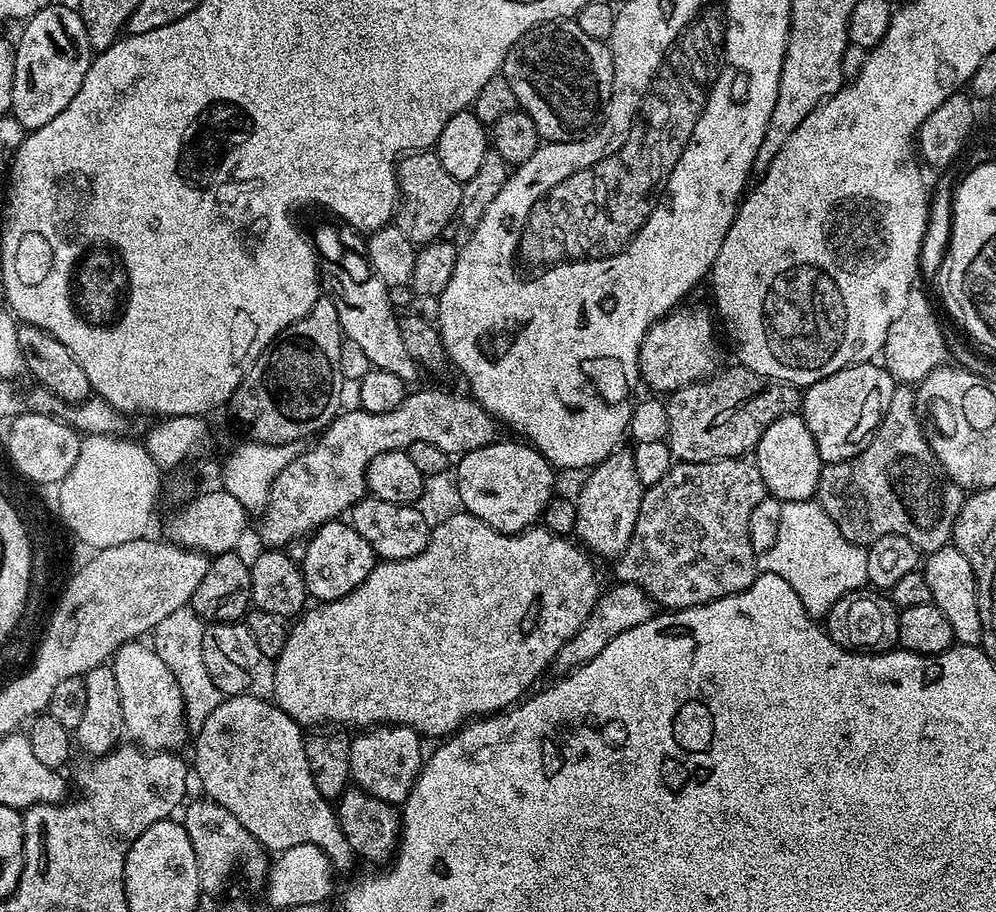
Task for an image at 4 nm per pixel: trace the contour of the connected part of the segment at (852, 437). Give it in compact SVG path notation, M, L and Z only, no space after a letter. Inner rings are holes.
M869 362L846 366L803 389L802 415L810 434L814 434L814 446L818 446L824 464L846 462L846 458L854 458L862 451L882 422L896 387L898 381L883 363Z

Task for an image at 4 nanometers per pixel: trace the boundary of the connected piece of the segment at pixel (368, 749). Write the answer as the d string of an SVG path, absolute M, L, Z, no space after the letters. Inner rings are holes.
M385 724L361 731L353 735L351 741L351 783L382 802L403 805L410 790L416 785L416 779L426 759L426 752L420 749L420 733L401 724Z

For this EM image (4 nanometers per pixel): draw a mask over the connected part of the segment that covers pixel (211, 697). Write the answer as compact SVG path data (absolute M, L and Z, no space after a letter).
M190 606L180 607L168 614L152 632L152 647L155 649L162 662L169 667L182 692L184 704L184 716L188 731L191 735L197 735L206 718L215 708L221 704L224 697L221 691L210 678L206 662L202 657L202 634L206 624Z

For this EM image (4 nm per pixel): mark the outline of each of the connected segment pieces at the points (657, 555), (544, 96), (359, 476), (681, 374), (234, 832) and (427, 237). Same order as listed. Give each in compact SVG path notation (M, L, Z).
M747 455L727 456L724 460L711 460L710 462L677 463L674 470L668 472L666 478L662 478L662 482L647 488L641 498L638 518L634 522L634 534L630 538L626 550L614 564L617 574L620 575L617 577L625 584L633 584L641 588L652 599L653 604L664 610L697 608L703 604L714 602L718 598L726 598L744 592L754 583L758 575L758 554L750 546L750 513L754 511L754 506L758 506L758 502L762 502L765 494L766 489L762 482L762 474L758 474L755 459L749 458Z
M575 19L537 24L509 50L502 75L514 90L516 103L548 142L567 142L580 132L612 98L614 62L605 41L589 38Z
M424 388L421 392L409 391L404 400L394 410L374 414L363 410L341 411L329 422L328 427L311 441L312 448L301 451L274 478L268 501L262 509L264 517L260 520L260 540L272 550L280 550L291 540L307 537L326 522L343 517L359 500L365 499L366 485L364 475L368 464L379 452L399 452L407 450L414 442L431 442L438 450L449 454L473 452L487 444L497 443L498 421L471 395L455 396L452 392L439 392L436 388Z
M684 306L657 320L652 329L646 334L646 338L640 347L640 376L653 388L656 394L671 394L677 392L682 386L692 384L696 380L707 380L717 371L716 365L716 332L712 329L714 316L711 311L704 308L692 308L687 312Z
M207 798L191 800L187 801L183 809L182 823L190 838L190 846L194 846L194 854L198 858L201 893L222 891L235 868L241 868L248 880L263 881L267 877L270 860L261 844L230 811Z
M417 150L407 153L396 165L396 184L400 188L400 199L396 205L395 227L410 238L410 242L423 246L439 240L442 230L457 219L462 202L461 181L450 178L438 162L435 151Z

